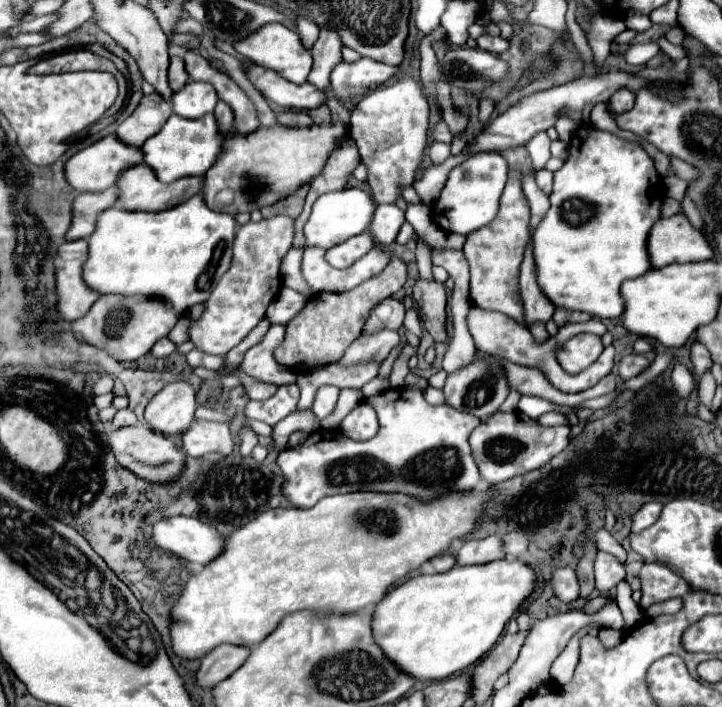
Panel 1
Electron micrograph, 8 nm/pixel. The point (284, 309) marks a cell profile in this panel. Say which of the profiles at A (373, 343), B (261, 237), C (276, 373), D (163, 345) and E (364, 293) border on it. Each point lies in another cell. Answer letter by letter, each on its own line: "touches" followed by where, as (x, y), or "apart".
A: apart
B: touches (272, 300)
C: touches (279, 323)
D: apart
E: touches (298, 312)

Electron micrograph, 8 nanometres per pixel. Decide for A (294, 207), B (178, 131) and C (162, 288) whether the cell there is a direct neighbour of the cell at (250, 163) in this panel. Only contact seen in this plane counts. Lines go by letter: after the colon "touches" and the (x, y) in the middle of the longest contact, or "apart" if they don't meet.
A: touches (284, 197)
B: touches (216, 157)
C: touches (214, 209)

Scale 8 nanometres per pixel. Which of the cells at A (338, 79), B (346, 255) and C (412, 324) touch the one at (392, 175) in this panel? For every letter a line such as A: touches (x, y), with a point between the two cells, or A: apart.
A: touches (376, 87)
B: apart
C: apart

